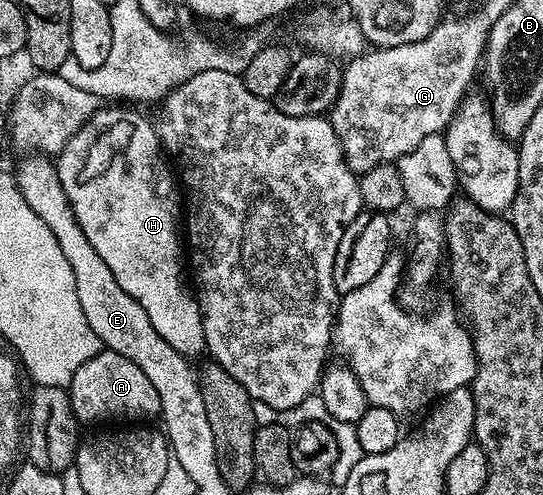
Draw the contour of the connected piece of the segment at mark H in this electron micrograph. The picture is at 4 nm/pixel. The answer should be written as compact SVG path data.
M105 106L71 135L63 151L58 153L55 169L85 238L93 242L93 250L97 250L105 266L113 270L117 286L121 286L121 290L125 290L125 294L149 314L153 330L157 330L173 350L195 358L199 351L202 353L206 349L207 343L199 301L189 287L188 277L187 280L183 277L185 244L181 239L181 188L170 166L172 168L152 121L150 124L141 113L130 112L127 108Z

